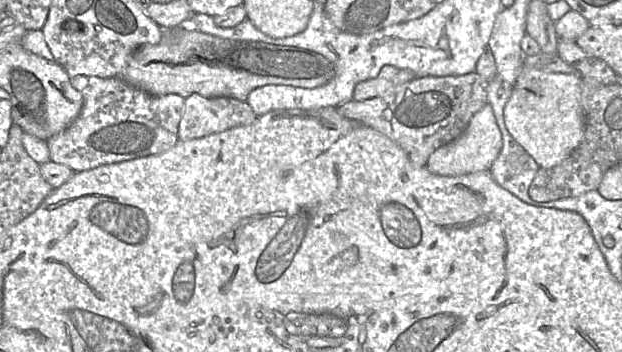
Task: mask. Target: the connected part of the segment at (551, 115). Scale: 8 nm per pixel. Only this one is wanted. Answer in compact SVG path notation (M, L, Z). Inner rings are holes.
M523 65L504 108L504 122L514 140L533 157L539 167L552 168L559 165L577 148L584 135L585 119L581 103L581 77L576 72L545 72Z

